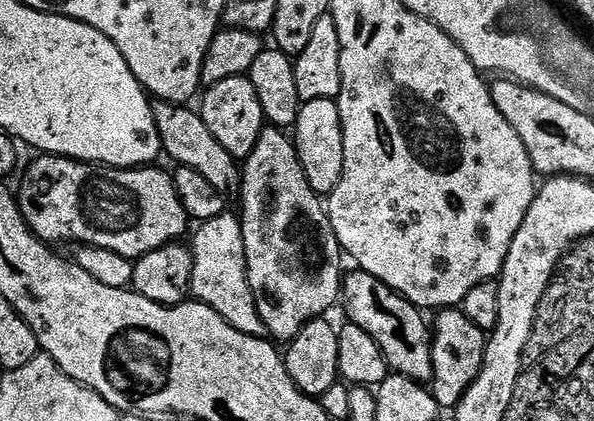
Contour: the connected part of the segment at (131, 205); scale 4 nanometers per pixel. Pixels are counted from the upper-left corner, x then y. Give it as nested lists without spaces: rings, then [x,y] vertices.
[[[48,154],[38,156],[38,159],[31,164],[26,170],[26,175],[22,178],[18,190],[16,186],[16,197],[18,199],[18,207],[24,216],[26,223],[30,225],[30,231],[35,234],[40,241],[47,244],[58,244],[54,242],[74,242],[73,244],[81,244],[83,246],[95,246],[96,248],[108,248],[108,252],[116,252],[120,256],[131,260],[137,260],[148,252],[156,252],[161,246],[169,246],[177,243],[186,234],[186,222],[188,223],[188,215],[184,204],[180,200],[180,196],[176,192],[176,184],[174,183],[173,173],[165,174],[162,170],[157,170],[157,165],[140,166],[137,168],[123,168],[121,166],[103,166],[101,164],[91,164],[89,162],[77,162],[75,158],[60,158],[56,154]]]

